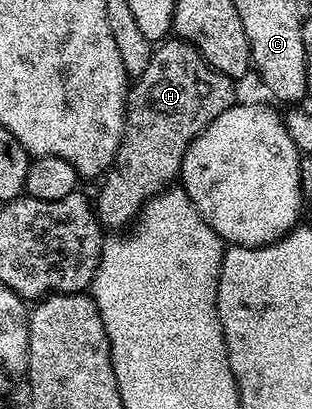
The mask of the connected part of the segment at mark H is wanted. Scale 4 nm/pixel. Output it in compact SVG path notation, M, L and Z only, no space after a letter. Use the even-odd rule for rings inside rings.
M167 40L158 47L159 50L151 59L147 62L147 67L143 70L143 75L139 79L134 79L133 85L130 87L129 93L127 95L127 124L123 127L123 143L119 145L119 151L117 156L113 160L113 164L108 168L106 174L103 175L101 181L98 183L99 195L94 195L93 205L98 213L99 221L104 227L110 228L110 226L123 226L128 222L128 224L134 223L138 219L140 210L147 205L147 201L150 198L155 197L156 194L163 193L164 190L168 189L172 185L171 182L180 177L181 171L183 169L183 157L187 151L187 147L191 145L191 141L199 137L199 133L205 129L211 121L215 118L221 116L221 112L225 112L230 108L230 106L236 105L237 98L235 98L235 86L236 83L230 78L226 78L221 72L217 72L209 63L204 62L200 58L199 53L189 45L188 42L182 40Z

